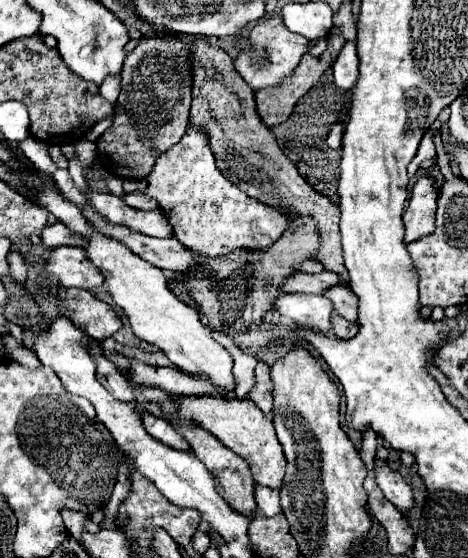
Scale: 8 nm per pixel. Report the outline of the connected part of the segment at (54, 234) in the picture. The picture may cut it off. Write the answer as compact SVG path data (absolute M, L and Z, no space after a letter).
M54 222L54 224L44 228L42 244L48 246L48 248L58 248L58 246L64 246L64 244L68 244L68 246L86 246L88 240L84 240L82 236L68 230L64 224Z

